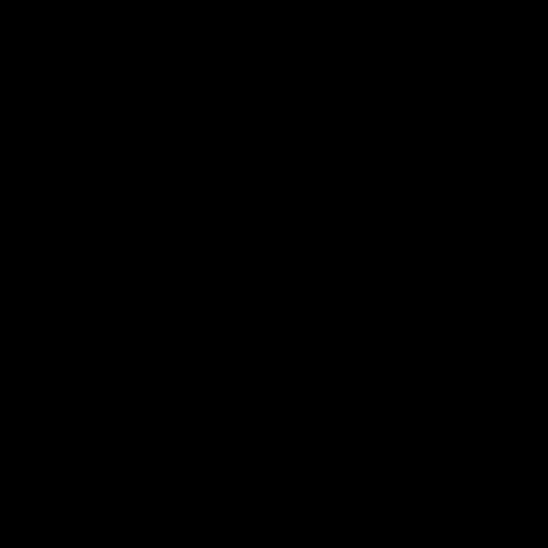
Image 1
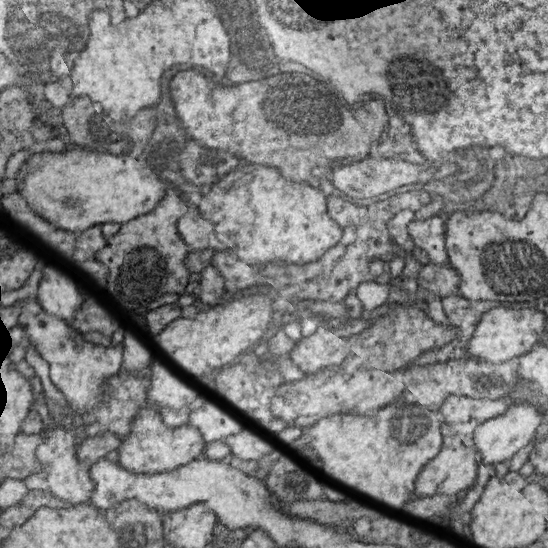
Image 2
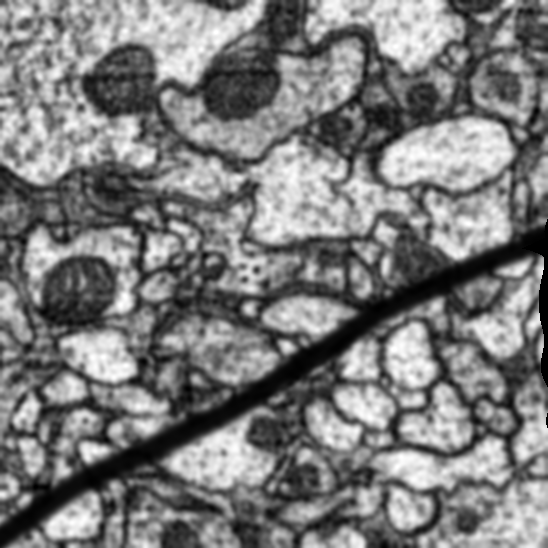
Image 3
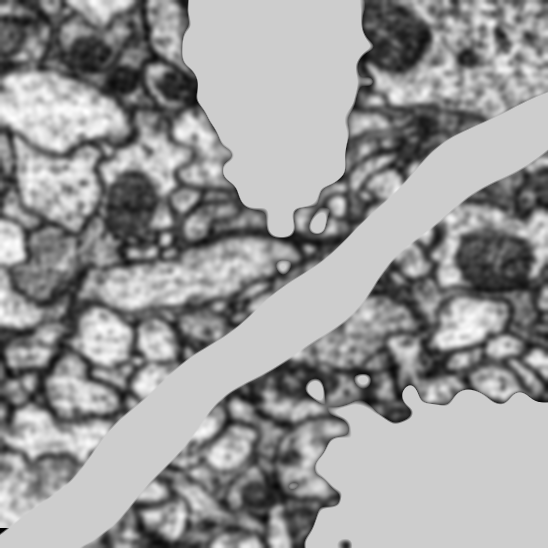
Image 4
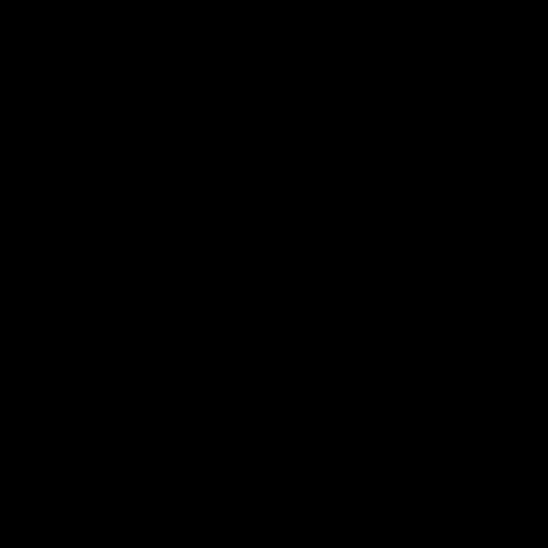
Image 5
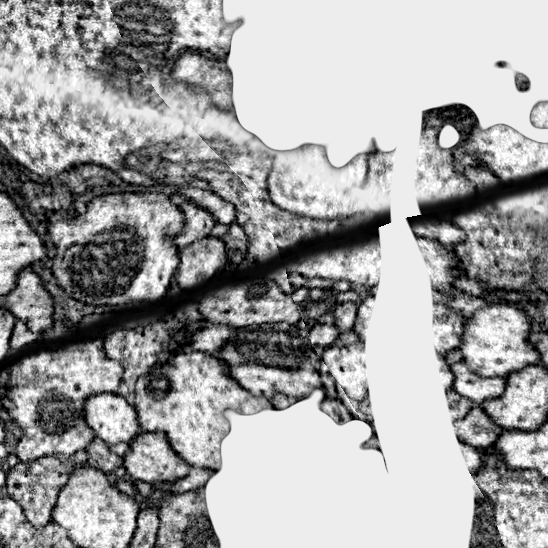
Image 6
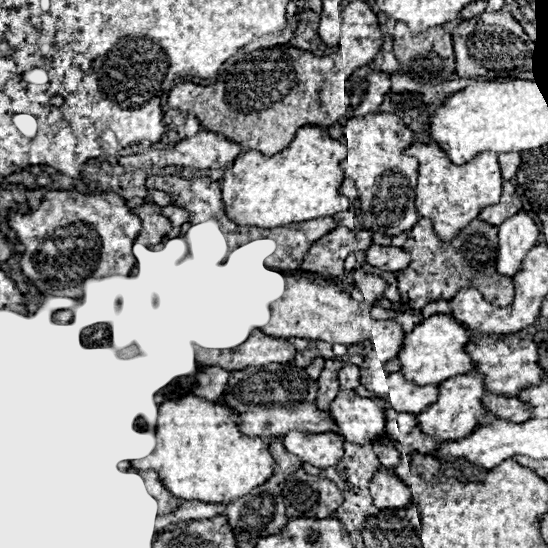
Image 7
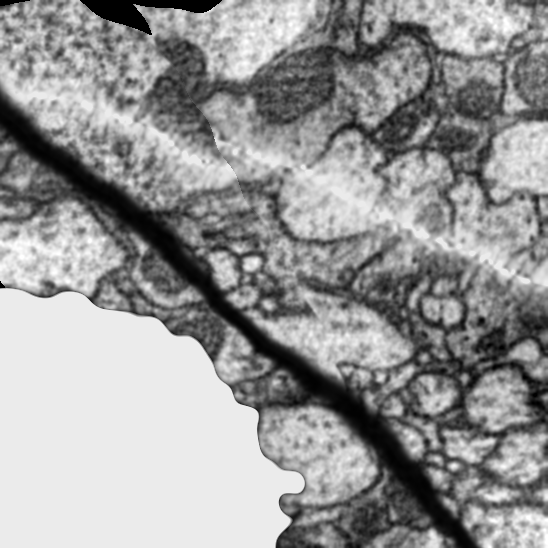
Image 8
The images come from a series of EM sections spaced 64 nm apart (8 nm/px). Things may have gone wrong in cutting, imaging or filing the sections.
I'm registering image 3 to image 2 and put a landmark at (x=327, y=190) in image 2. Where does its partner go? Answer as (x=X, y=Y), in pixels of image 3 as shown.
(x=251, y=191)

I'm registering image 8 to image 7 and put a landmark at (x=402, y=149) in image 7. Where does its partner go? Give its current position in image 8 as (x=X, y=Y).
(x=442, y=191)

